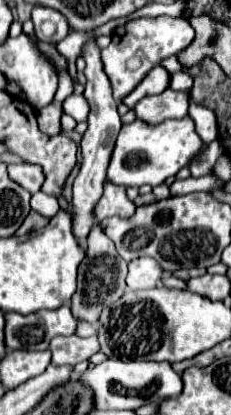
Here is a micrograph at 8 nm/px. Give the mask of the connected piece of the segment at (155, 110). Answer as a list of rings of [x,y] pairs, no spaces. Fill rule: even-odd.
[[[168,88],[162,94],[142,98],[134,106],[136,118],[146,120],[148,124],[156,124],[166,118],[184,118],[188,114],[188,104],[190,104],[188,100],[190,98],[186,92],[178,92],[178,90]]]

